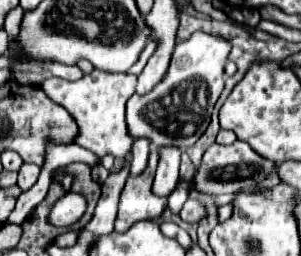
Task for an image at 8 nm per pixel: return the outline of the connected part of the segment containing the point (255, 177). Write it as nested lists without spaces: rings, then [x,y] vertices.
[[[236,140],[230,146],[222,146],[222,144],[212,144],[202,160],[202,166],[194,178],[194,188],[202,194],[234,194],[242,188],[250,188],[250,186],[258,186],[270,172],[274,172],[276,162],[262,158],[260,154],[256,154],[246,142]]]

